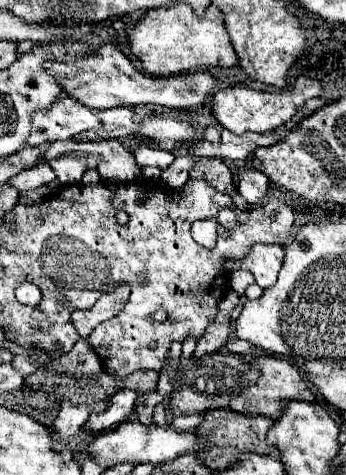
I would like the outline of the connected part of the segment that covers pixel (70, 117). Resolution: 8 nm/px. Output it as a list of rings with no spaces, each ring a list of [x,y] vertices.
[[[60,98],[46,114],[34,114],[34,132],[30,132],[28,146],[70,140],[76,134],[94,130],[98,126],[98,110],[84,106],[74,98]]]

